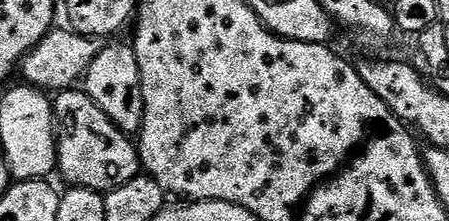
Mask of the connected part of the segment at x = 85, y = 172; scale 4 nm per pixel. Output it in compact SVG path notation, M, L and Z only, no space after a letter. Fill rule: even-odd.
M81 88L59 92L52 101L58 139L57 172L67 186L109 191L139 176L140 158L135 142L122 133L100 107ZM58 97L58 98L57 98Z

